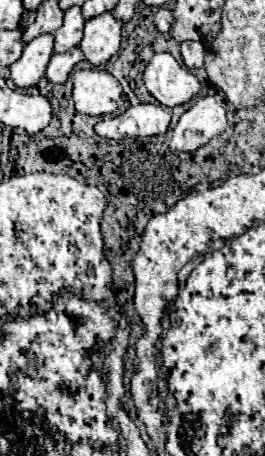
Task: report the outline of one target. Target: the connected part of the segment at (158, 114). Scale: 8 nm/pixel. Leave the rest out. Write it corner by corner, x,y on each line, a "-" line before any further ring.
138,103
136,107
126,109
120,115
106,117
96,123
96,133
108,139
124,139
124,137
150,137
166,133
170,125
170,109
162,105

